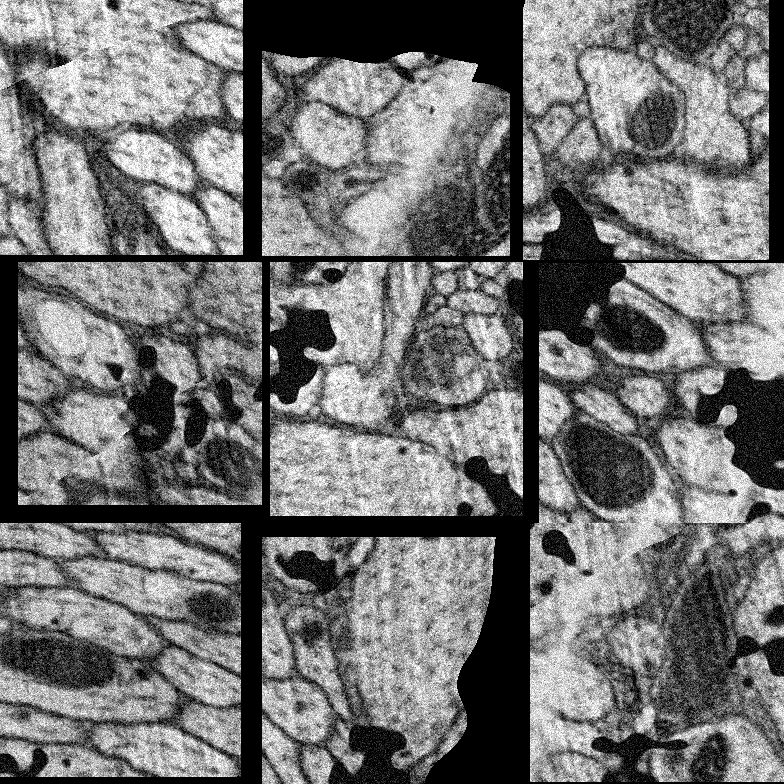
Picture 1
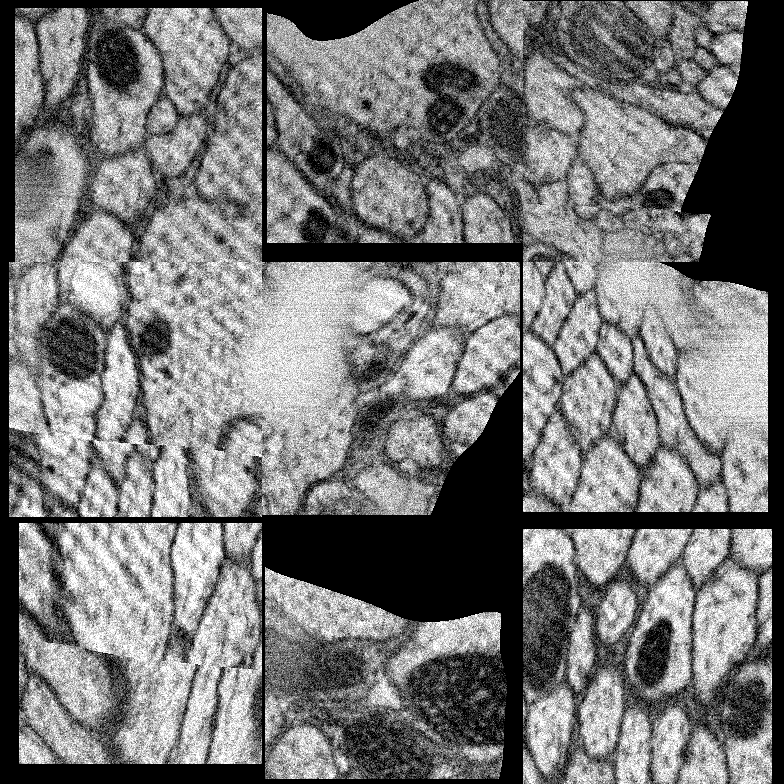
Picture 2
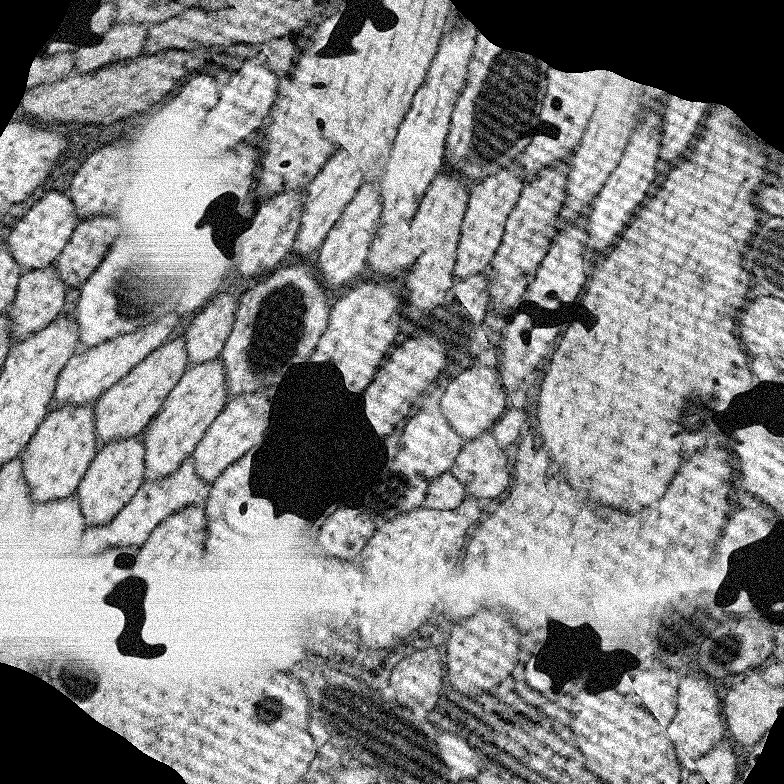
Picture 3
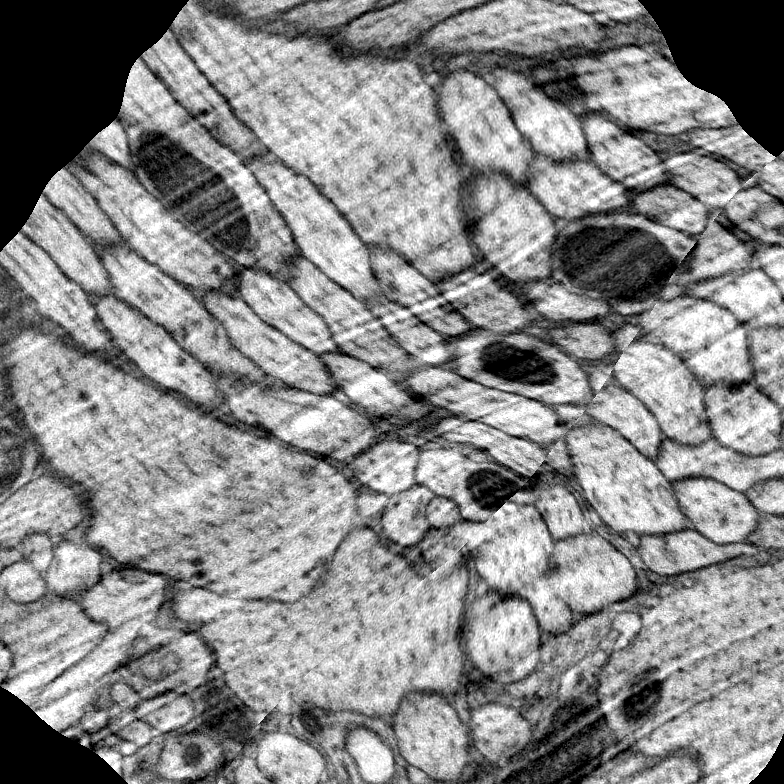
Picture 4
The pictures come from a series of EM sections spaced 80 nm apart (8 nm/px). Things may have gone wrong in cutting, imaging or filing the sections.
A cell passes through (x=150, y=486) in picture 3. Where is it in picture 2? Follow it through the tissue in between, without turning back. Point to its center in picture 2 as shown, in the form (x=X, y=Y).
(x=663, y=395)

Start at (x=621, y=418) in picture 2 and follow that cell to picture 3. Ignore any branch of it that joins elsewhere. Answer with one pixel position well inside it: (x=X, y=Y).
(x=119, y=471)

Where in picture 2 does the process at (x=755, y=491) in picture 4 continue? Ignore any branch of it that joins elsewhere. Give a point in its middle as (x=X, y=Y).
(x=657, y=341)

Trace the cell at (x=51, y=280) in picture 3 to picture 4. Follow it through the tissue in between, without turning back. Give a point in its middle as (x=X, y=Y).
(x=761, y=215)

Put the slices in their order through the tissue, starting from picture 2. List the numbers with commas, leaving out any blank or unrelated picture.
2, 1, 4, 3

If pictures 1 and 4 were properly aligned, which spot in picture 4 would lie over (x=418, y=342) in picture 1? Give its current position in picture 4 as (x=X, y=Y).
(x=127, y=664)

